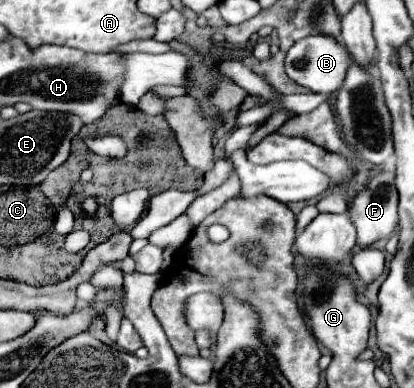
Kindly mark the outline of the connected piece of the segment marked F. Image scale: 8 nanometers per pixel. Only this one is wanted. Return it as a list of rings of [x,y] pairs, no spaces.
[[[381,172],[379,176],[373,176],[367,184],[365,190],[361,190],[349,210],[347,210],[353,226],[357,228],[357,246],[359,248],[367,248],[371,244],[375,244],[377,240],[387,238],[395,228],[397,228],[397,188],[395,188],[395,174],[391,172]]]

